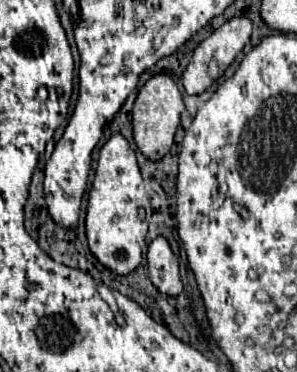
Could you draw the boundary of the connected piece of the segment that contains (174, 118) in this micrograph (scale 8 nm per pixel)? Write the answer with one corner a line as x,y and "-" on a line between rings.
158,73
142,85
132,107
132,127
134,127
134,141
138,149
144,153
144,157
148,157
150,161
160,161
170,151
174,143
174,133
180,125
182,111
184,111
184,101
178,85
170,75

